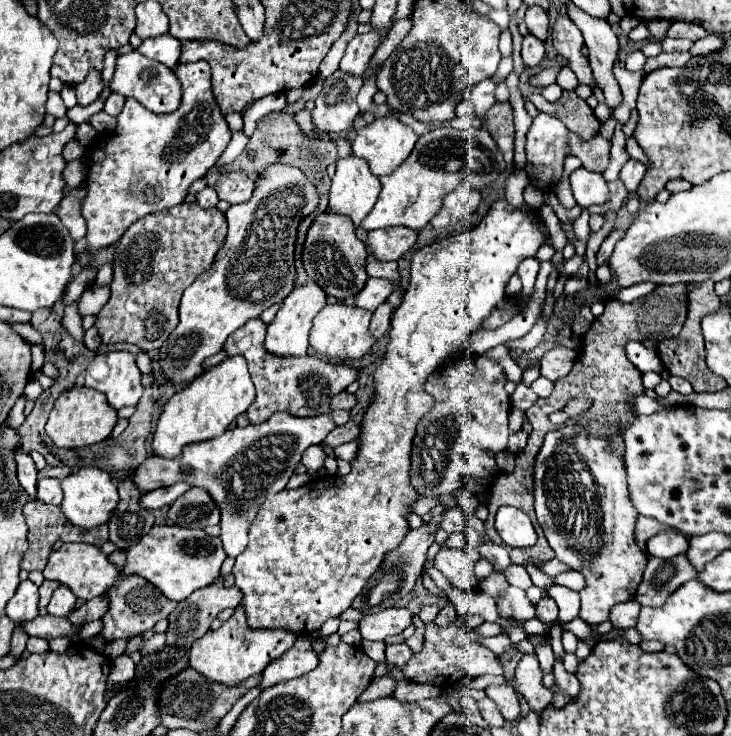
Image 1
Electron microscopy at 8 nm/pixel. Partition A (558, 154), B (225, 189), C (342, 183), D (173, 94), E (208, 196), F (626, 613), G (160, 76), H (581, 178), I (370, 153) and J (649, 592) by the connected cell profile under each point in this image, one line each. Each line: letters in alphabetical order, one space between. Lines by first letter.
A
B
C
D G
E
F
H
I
J

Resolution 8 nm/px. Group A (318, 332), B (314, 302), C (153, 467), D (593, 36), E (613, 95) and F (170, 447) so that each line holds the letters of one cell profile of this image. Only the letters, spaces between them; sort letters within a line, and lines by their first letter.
A
B
C
D E
F

